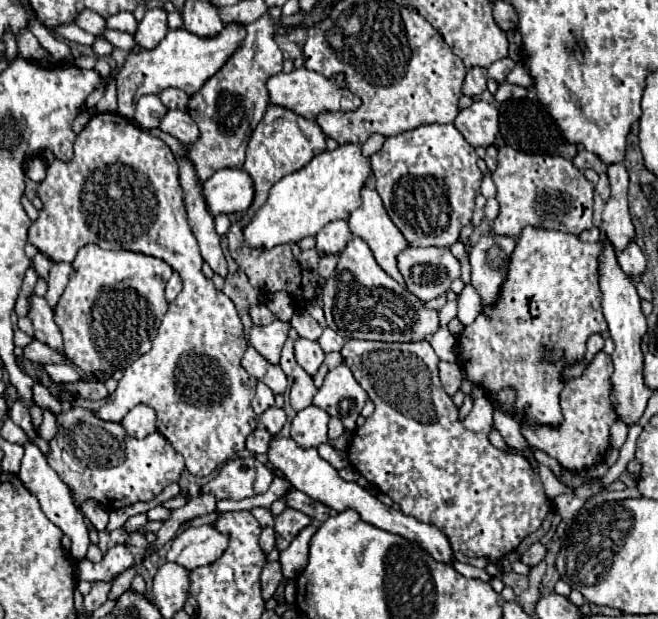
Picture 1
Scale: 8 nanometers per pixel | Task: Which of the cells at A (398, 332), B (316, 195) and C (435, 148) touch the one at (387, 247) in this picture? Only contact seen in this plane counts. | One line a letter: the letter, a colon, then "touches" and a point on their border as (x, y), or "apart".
A: touches (377, 261)
B: touches (360, 200)
C: touches (390, 217)

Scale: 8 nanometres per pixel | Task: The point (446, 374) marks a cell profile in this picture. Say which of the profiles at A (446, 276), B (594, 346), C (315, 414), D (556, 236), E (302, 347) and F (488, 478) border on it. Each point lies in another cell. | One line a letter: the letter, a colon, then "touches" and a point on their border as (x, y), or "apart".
A: apart
B: apart
C: apart
D: touches (461, 370)
E: apart
F: touches (440, 381)

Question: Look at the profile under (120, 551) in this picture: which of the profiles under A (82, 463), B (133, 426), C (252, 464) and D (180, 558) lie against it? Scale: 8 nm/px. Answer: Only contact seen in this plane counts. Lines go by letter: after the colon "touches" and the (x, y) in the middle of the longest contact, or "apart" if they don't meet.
A: apart
B: apart
C: apart
D: apart

